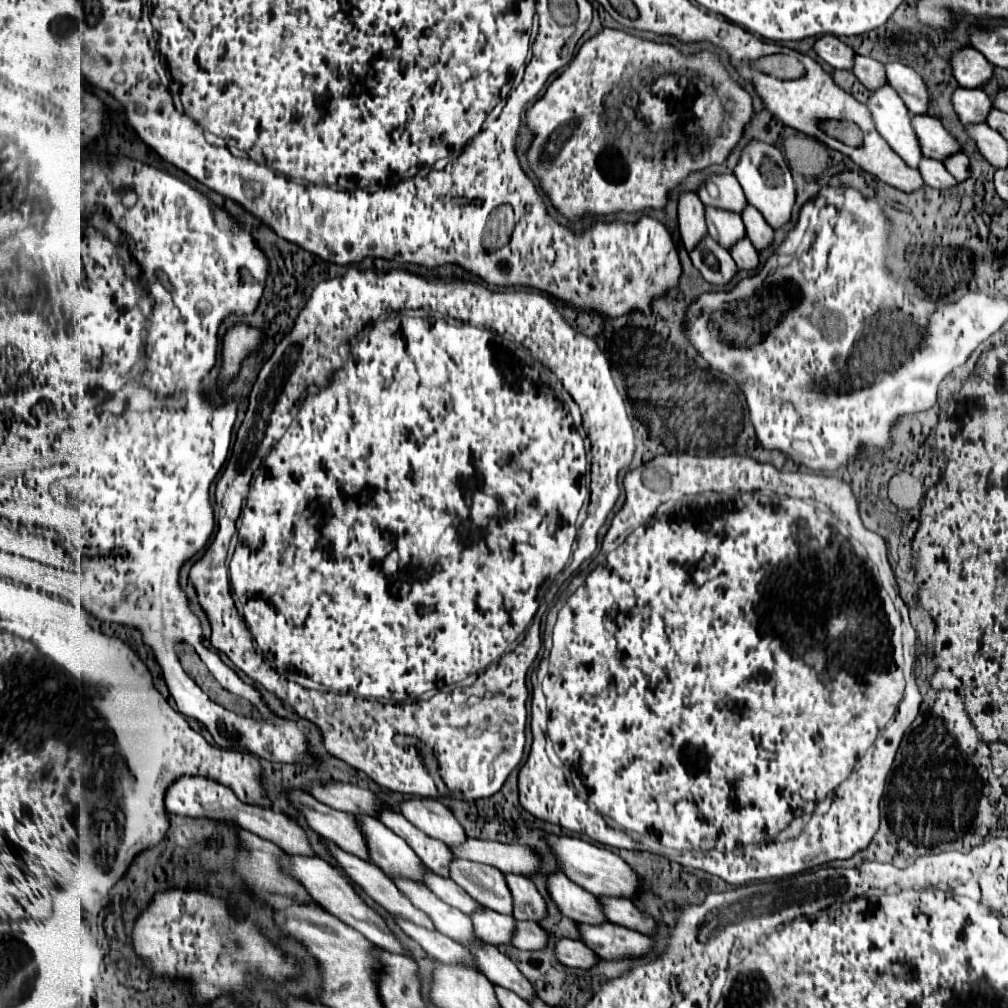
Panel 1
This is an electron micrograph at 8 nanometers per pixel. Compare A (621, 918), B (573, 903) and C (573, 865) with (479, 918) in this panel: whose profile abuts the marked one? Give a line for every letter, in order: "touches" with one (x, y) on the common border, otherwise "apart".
A: apart
B: apart
C: apart

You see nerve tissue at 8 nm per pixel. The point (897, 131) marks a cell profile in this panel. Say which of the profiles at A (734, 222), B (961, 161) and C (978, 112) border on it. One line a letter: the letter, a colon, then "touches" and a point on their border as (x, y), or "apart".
A: apart
B: apart
C: apart

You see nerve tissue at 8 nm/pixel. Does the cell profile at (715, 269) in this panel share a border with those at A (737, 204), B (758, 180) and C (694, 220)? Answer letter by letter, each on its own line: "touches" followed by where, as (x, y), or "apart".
A: apart
B: apart
C: touches (697, 243)

